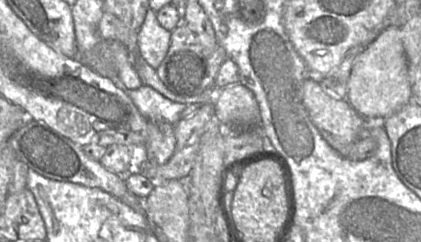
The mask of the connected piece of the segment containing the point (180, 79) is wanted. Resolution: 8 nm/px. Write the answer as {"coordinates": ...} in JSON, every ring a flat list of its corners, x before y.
{"coordinates":[[184,22,171,33,169,49,156,71,164,85,174,94,191,98,215,86,219,68,227,55,218,44,204,44]]}

